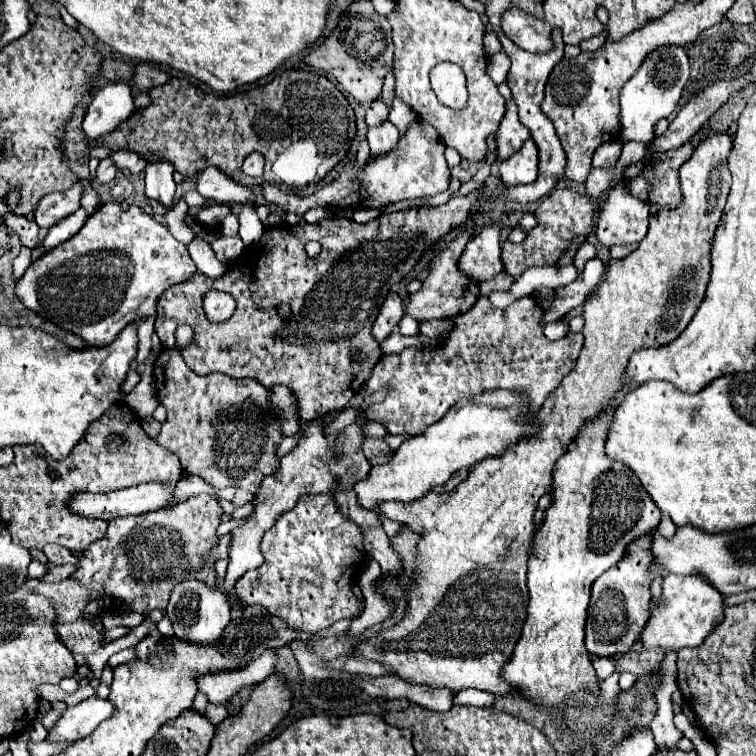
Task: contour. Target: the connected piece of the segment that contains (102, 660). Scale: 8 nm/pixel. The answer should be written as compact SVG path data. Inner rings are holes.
M145 621L143 625L131 629L129 635L125 635L125 637L113 641L113 643L109 643L109 645L105 645L105 647L101 647L101 651L95 651L93 655L87 655L85 661L87 661L87 667L89 667L89 671L93 673L93 677L99 679L103 667L107 665L107 659L109 659L111 655L115 655L115 653L127 649L127 647L133 647L133 645L135 645L135 643L137 643L137 641L139 641L139 639L141 639L149 629L151 629L151 627L153 627L153 623Z

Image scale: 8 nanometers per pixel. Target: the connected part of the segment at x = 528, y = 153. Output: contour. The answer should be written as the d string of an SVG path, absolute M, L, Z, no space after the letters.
M527 139L523 147L501 163L501 181L507 187L533 183L537 179L537 145Z

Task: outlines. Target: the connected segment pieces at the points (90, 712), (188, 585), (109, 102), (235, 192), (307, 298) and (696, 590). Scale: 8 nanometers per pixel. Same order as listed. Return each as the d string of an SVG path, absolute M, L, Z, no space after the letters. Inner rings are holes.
M89 697L73 707L47 731L47 743L75 743L97 729L97 725L113 715L113 705L107 699Z
M185 581L177 585L171 593L171 599L167 605L167 617L173 623L173 631L177 639L185 639L187 643L213 645L217 643L217 639L221 639L225 627L231 621L231 605L221 591L207 589L199 581Z
M107 83L99 91L95 91L89 109L83 117L81 129L89 139L97 139L109 131L113 131L119 123L123 123L135 111L133 95L129 85L125 83Z
M207 167L199 175L197 191L207 201L215 201L215 203L247 203L247 205L255 203L255 197L247 187L233 183L233 179L217 171L217 167Z
M481 191L469 195L451 197L439 207L411 207L405 211L383 213L369 223L355 223L351 219L323 219L321 223L297 223L293 227L267 227L263 237L245 249L235 265L229 265L221 279L209 279L203 273L195 273L191 281L169 287L157 301L155 333L159 335L163 347L175 347L175 329L187 323L195 331L195 341L181 351L187 367L197 375L225 373L229 377L251 377L265 385L267 389L275 385L285 385L293 391L299 415L303 421L315 421L335 409L343 409L353 395L361 391L371 375L373 365L379 361L379 343L371 337L371 325L381 309L381 303L389 295L391 287L401 283L417 265L417 261L433 249L433 245L447 233L465 225L467 219L475 215L475 209L483 203ZM307 241L319 241L321 253L309 259L305 253ZM207 289L219 289L233 295L237 309L233 317L225 323L209 323L203 313L203 295ZM277 303L291 305L291 319L285 321L275 313Z
M665 575L661 603L651 613L641 641L647 649L661 647L679 651L683 647L697 647L721 619L725 619L725 597L703 575Z

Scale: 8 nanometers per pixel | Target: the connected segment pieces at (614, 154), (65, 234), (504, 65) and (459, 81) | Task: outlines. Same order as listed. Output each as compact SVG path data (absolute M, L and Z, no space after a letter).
M621 141L603 143L593 153L593 167L613 167L619 159L619 153L621 153Z
M79 207L79 209L77 209L75 213L71 213L67 219L59 221L57 225L53 225L53 227L48 230L47 236L42 242L44 249L49 251L57 247L57 245L65 243L67 239L71 239L71 237L83 227L87 215L89 215L89 213L87 213L83 207Z
M503 51L487 59L487 75L489 75L495 83L503 83L507 71L509 71L509 57L507 57Z
M439 63L431 71L431 83L433 83L433 89L441 89L445 93L453 91L453 95L457 95L459 99L459 105L467 103L467 83L461 67L453 63Z

